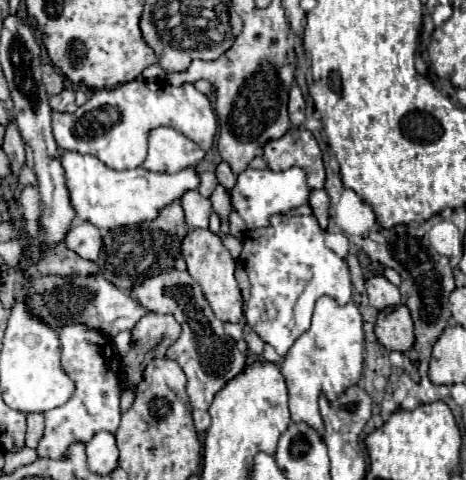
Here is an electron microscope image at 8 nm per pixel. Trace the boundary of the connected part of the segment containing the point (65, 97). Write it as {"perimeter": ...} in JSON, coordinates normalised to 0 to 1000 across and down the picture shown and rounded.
{"perimeter":[[[131,190],[127,198],[114,198],[105,206],[105,215],[109,215],[109,227],[131,231],[131,235],[157,235],[165,227],[161,194],[157,190]]]}

